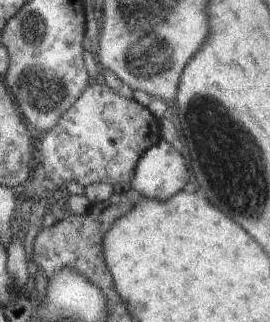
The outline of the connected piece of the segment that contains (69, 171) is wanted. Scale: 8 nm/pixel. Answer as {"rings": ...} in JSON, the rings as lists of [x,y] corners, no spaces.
{"rings":[[[95,83],[85,88],[81,97],[59,119],[59,123],[51,131],[39,136],[36,140],[35,153],[38,165],[45,169],[47,177],[57,185],[68,181],[77,181],[85,187],[96,183],[125,185],[131,183],[135,175],[135,165],[141,155],[161,140],[161,126],[158,118],[151,111],[141,106],[134,98],[121,97],[106,84]]]}

